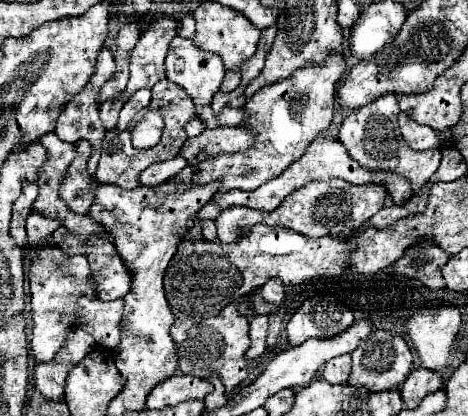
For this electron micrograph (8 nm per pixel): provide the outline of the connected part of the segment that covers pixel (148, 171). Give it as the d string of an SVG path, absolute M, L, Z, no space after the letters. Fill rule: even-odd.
M175 156L173 160L153 164L151 168L145 168L145 172L139 176L139 186L157 186L159 182L169 180L173 174L177 174L181 168L185 168L187 162L181 156Z

